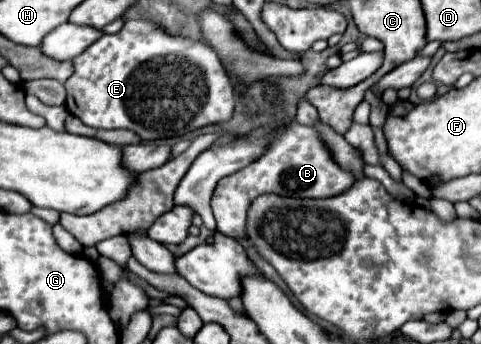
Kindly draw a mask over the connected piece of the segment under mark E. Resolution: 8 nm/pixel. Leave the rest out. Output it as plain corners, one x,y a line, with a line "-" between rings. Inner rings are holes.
127,20
121,32
101,36
73,58
73,66
75,74
65,82
65,106
93,128
127,128
153,142
233,116
233,84
215,50
191,38
175,38
147,20

